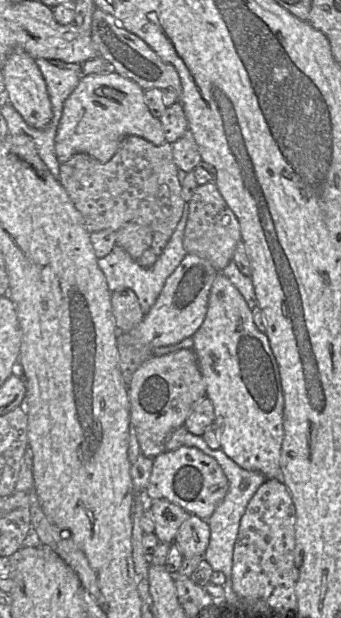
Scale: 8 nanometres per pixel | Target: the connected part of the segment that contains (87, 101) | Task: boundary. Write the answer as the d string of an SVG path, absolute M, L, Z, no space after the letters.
M116 72L81 76L77 87L63 105L63 112L55 137L55 152L59 163L64 164L78 153L88 154L100 163L106 163L115 155L120 142L126 136L141 137L155 146L160 146L166 142L160 120L150 113L145 104L144 90L135 82Z

